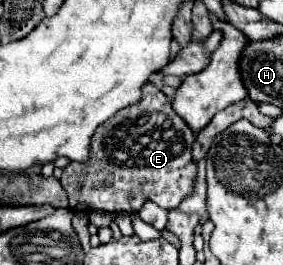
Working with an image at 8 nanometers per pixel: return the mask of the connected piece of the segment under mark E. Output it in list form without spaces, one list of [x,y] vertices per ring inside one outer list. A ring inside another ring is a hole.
[[[152,83],[144,85],[142,99],[126,109],[120,109],[92,137],[90,159],[86,163],[70,163],[62,173],[62,187],[68,193],[72,211],[106,211],[106,213],[136,213],[144,201],[154,201],[164,209],[178,207],[194,191],[196,161],[192,159],[192,143],[196,135],[172,109],[172,99]]]

